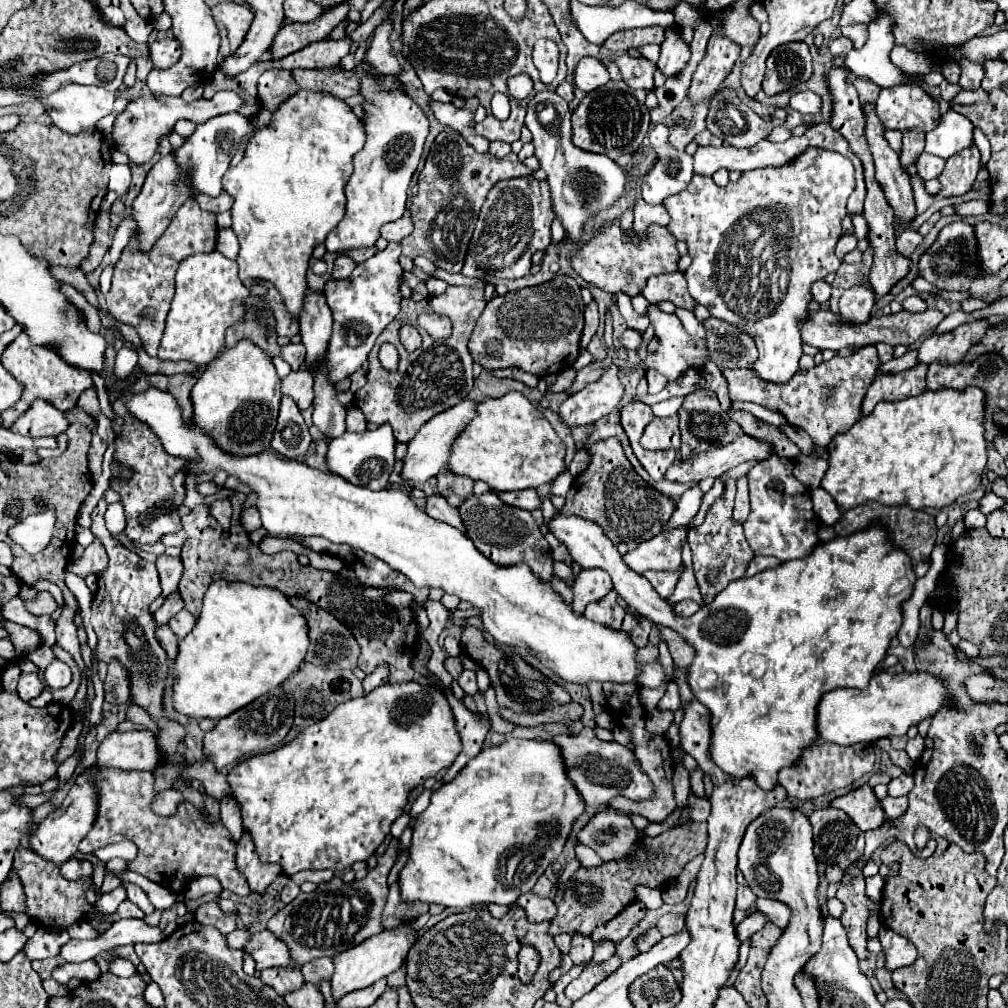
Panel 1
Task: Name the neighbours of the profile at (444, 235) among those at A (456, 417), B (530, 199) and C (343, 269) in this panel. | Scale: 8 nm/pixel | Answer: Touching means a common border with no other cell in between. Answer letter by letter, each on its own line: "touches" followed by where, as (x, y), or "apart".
A: apart
B: touches (480, 211)
C: apart

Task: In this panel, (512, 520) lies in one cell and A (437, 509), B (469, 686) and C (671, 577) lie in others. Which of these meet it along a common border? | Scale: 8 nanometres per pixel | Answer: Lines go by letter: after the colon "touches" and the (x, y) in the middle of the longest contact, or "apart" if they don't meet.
A: touches (462, 520)
B: apart
C: apart

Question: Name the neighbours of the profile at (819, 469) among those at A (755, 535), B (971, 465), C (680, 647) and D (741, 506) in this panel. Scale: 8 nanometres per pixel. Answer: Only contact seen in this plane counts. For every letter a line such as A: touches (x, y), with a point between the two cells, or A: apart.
A: touches (797, 478)
B: touches (828, 466)
C: apart
D: apart

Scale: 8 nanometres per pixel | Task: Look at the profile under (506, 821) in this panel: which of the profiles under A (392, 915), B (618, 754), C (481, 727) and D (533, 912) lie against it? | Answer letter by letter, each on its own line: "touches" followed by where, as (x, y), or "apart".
A: touches (409, 902)
B: touches (565, 772)
C: touches (463, 766)
D: touches (521, 894)

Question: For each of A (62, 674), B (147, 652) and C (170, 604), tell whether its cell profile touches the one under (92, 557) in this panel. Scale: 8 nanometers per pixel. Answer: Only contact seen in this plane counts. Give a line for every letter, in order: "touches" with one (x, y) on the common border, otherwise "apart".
A: apart
B: touches (106, 554)
C: apart

